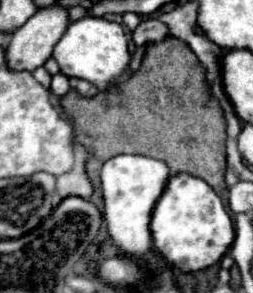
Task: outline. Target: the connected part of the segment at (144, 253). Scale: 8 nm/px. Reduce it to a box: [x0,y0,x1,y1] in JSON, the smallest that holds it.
[102,155,170,271]

